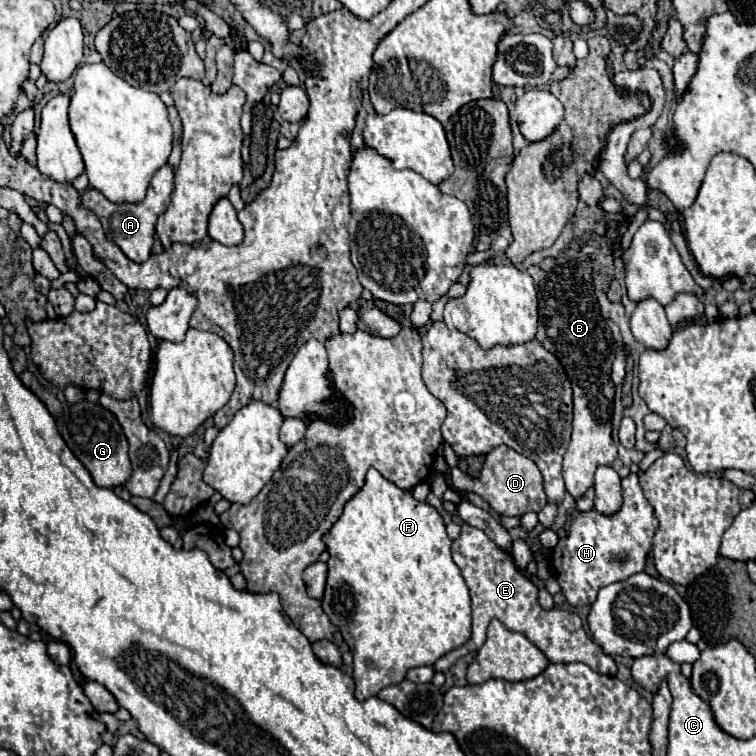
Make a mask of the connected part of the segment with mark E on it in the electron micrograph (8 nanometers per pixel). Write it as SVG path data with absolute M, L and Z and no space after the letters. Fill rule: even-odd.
M471 525L461 527L461 537L453 541L453 561L461 569L461 575L469 587L473 607L473 633L465 645L439 657L435 661L435 671L447 671L459 657L471 651L479 651L479 647L485 643L485 631L489 621L499 619L507 629L523 633L537 649L543 651L543 655L547 655L549 663L581 661L593 667L593 671L601 671L603 675L615 675L615 661L605 655L591 637L587 637L579 615L565 609L545 611L537 603L537 587L515 567L511 555L501 551L481 529L475 529Z

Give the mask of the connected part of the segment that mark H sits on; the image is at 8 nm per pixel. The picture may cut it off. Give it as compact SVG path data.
M635 473L623 479L623 505L619 513L609 517L597 513L595 509L577 513L573 517L569 535L561 539L551 553L555 577L567 603L573 607L591 605L603 585L627 579L629 575L643 571L655 529L657 519L653 515L653 507L649 507L647 499L643 497Z

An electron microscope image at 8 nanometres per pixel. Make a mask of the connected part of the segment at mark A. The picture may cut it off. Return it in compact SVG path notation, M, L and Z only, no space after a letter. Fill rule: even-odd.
M163 165L151 179L149 183L149 191L147 197L141 203L129 205L129 203L111 203L107 201L99 191L95 191L93 187L87 187L81 193L81 205L87 207L89 211L93 211L105 231L105 237L115 243L131 261L135 263L143 263L151 257L151 247L155 241L155 223L157 217L167 209L169 201L171 201L171 191L173 191L173 169L169 165Z

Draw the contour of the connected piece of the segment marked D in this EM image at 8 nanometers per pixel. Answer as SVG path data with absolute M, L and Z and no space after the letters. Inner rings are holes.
M505 445L495 447L485 457L485 465L483 465L483 471L481 471L479 479L471 479L461 469L451 469L451 483L459 491L477 493L499 515L517 517L517 515L523 515L527 511L539 513L547 505L547 497L545 497L545 491L543 491L543 477L541 477L539 467L531 459L519 455L517 451L513 451L511 447L505 447Z

